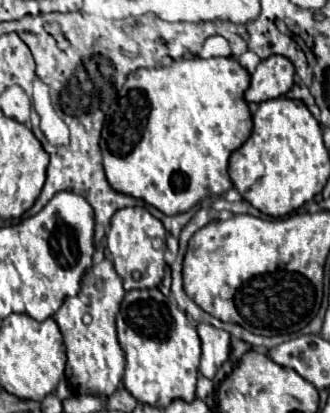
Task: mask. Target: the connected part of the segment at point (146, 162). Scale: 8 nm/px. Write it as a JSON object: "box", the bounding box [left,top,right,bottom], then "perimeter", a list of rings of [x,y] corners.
{"box":[103,58,253,216],"perimeter":[[[189,58],[165,68],[139,68],[129,74],[117,110],[103,128],[103,168],[107,182],[119,194],[127,194],[155,206],[167,216],[183,214],[205,198],[223,196],[233,188],[227,174],[229,156],[249,138],[253,122],[243,98],[249,74],[235,58]]]}

